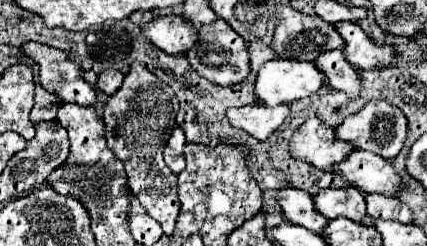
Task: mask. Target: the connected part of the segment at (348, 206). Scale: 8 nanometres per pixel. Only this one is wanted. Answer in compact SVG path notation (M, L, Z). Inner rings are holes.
M354 186L322 190L318 196L314 196L314 204L316 204L316 210L330 220L344 216L344 218L362 222L366 218L364 194Z

